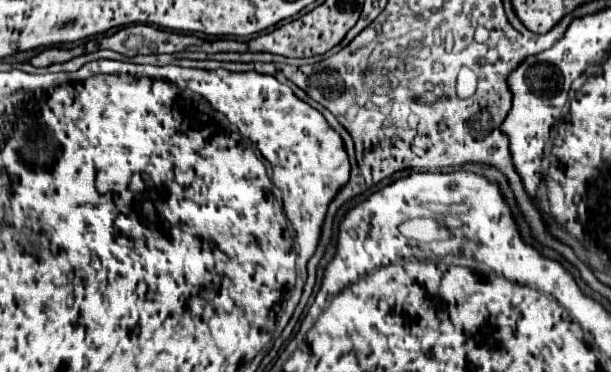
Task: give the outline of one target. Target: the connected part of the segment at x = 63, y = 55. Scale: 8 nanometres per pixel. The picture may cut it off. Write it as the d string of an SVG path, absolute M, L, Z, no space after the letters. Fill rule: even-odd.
M80 45L80 47L72 47L72 49L64 49L64 47L50 47L50 49L44 49L42 53L34 55L30 59L30 63L34 67L50 67L52 63L64 63L72 57L78 57L78 55L84 55L86 53L86 47Z

